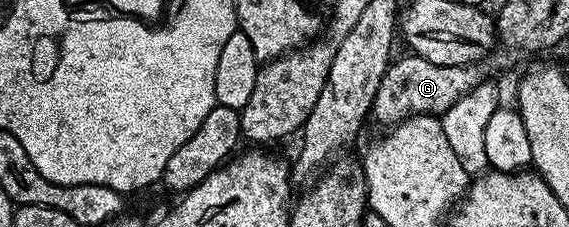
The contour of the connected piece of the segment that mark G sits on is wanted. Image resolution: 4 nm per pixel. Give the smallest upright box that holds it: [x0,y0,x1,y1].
[371,54,489,126]

